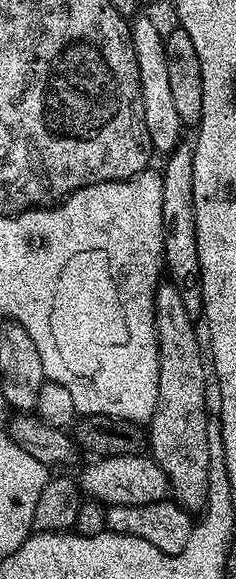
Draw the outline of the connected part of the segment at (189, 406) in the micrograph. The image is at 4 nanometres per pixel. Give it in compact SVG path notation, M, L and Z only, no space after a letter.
M162 282L158 284L157 291L155 293L155 307L157 309L157 356L161 361L159 362L159 394L157 395L157 405L153 411L153 418L150 421L150 430L147 430L147 440L151 442L152 459L156 461L158 465L163 469L164 473L169 478L169 484L171 487L172 495L175 497L176 503L180 504L182 508L195 512L195 510L201 508L204 509L209 499L209 482L208 482L208 470L209 470L209 425L211 423L211 417L205 413L205 366L201 362L201 346L197 342L197 334L193 330L194 320L191 317L191 313L183 306L183 300L181 298L181 291L177 289L172 282Z

